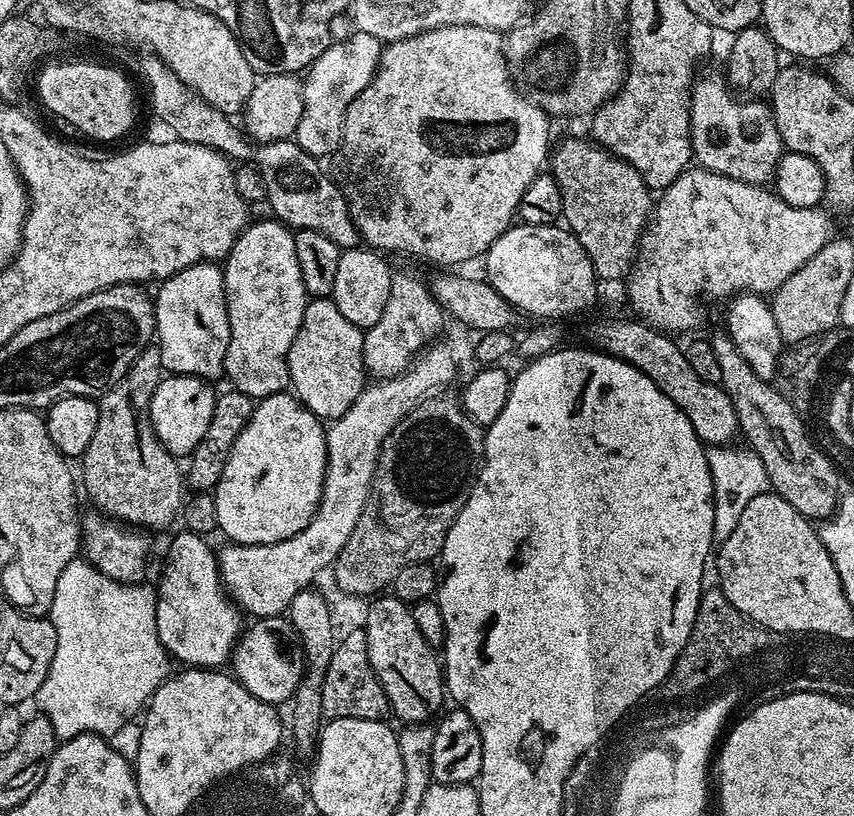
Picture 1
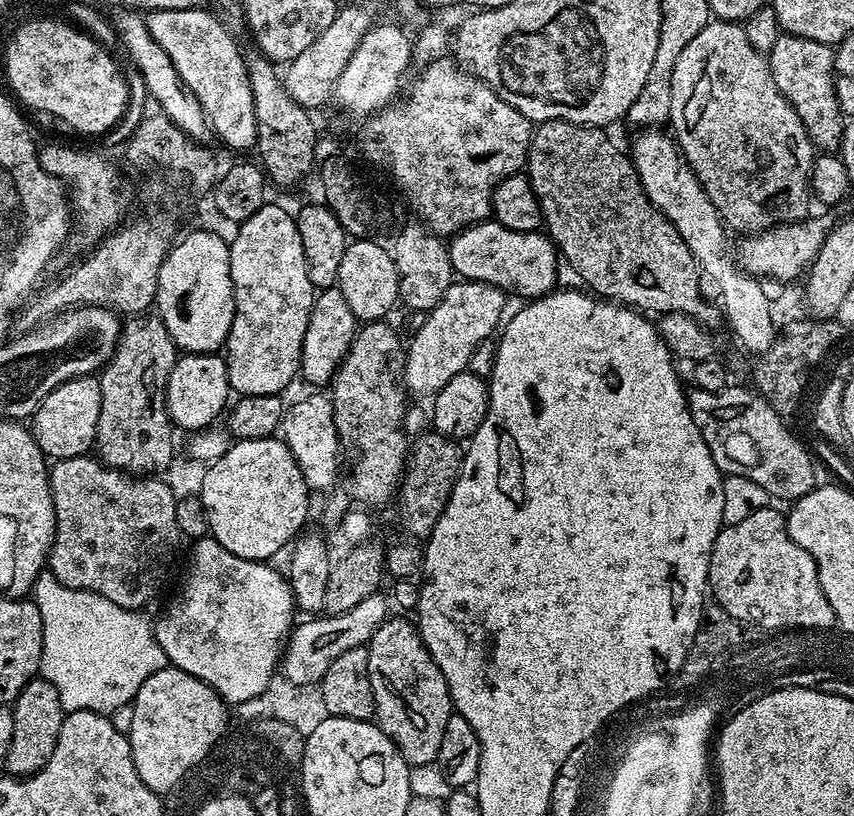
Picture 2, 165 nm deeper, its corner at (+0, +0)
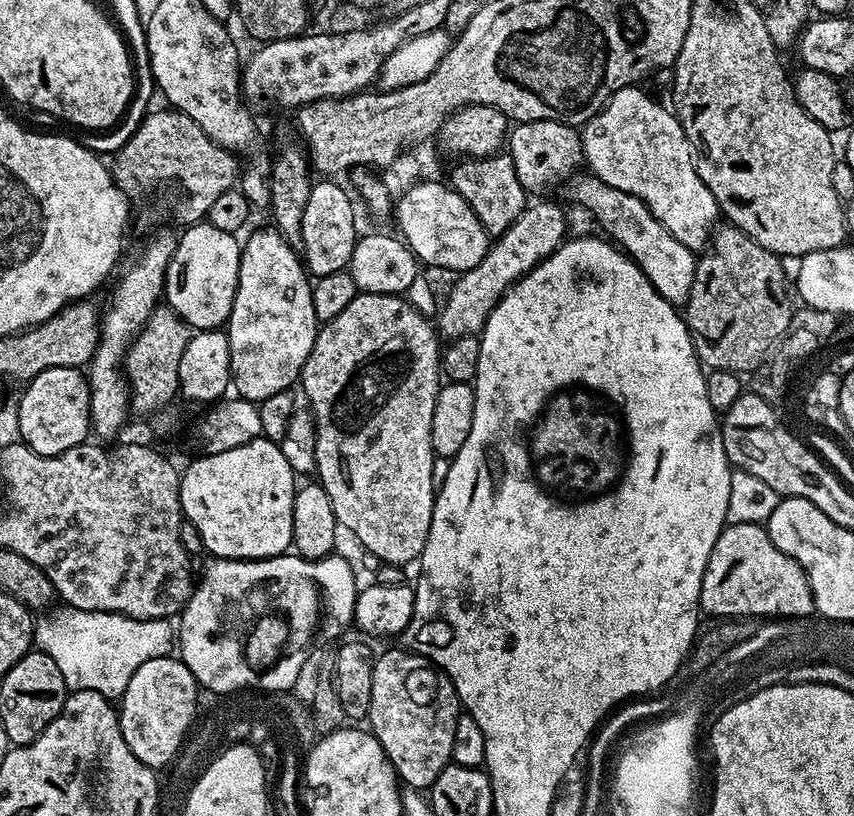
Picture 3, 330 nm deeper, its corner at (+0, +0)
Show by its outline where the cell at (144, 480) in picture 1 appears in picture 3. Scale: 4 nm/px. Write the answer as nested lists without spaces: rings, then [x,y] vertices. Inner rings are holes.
[[[158,306],[144,323],[143,330],[133,338],[124,356],[123,370],[128,377],[130,408],[133,413],[159,413],[172,399],[177,399],[180,383],[178,382],[178,362],[182,362],[182,350],[192,337],[193,329],[178,315],[173,308]]]

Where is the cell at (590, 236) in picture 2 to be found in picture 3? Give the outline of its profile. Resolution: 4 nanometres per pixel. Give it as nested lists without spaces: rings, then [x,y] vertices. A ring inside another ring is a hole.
[[[557,120],[517,123],[507,133],[506,152],[512,157],[518,182],[522,182],[526,190],[548,188],[551,184],[563,185],[564,181],[581,167],[584,159],[581,133],[573,125],[563,124]]]

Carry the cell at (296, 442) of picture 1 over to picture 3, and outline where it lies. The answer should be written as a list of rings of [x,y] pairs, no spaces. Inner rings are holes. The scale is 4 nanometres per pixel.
[[[259,438],[246,442],[245,445],[235,446],[232,450],[225,450],[221,453],[210,453],[208,455],[197,455],[197,460],[183,469],[180,477],[180,506],[183,512],[183,519],[196,527],[198,534],[202,534],[204,552],[222,560],[269,560],[271,556],[283,556],[293,547],[292,545],[292,511],[294,510],[294,500],[298,489],[298,476],[293,472],[290,463],[280,449],[279,443],[275,440],[265,440]]]

